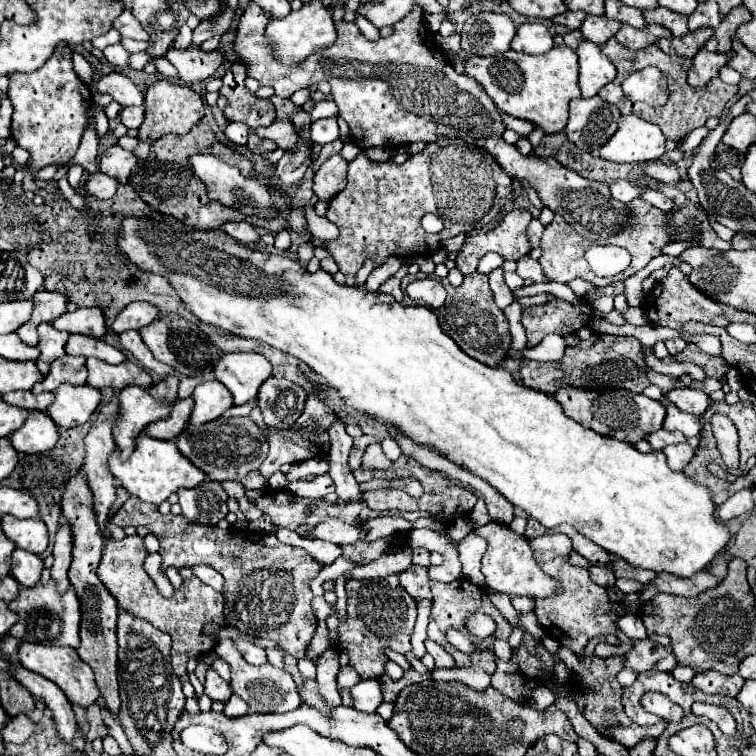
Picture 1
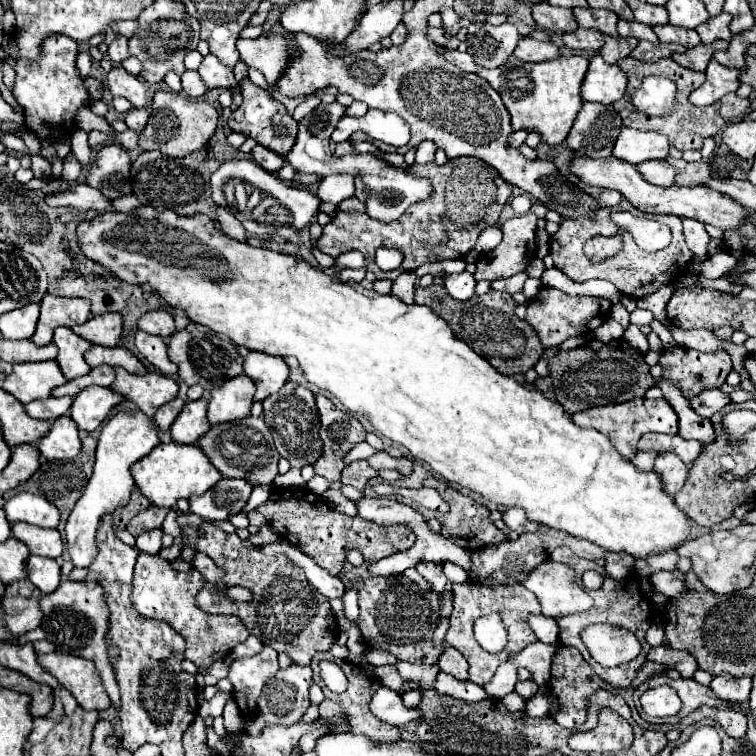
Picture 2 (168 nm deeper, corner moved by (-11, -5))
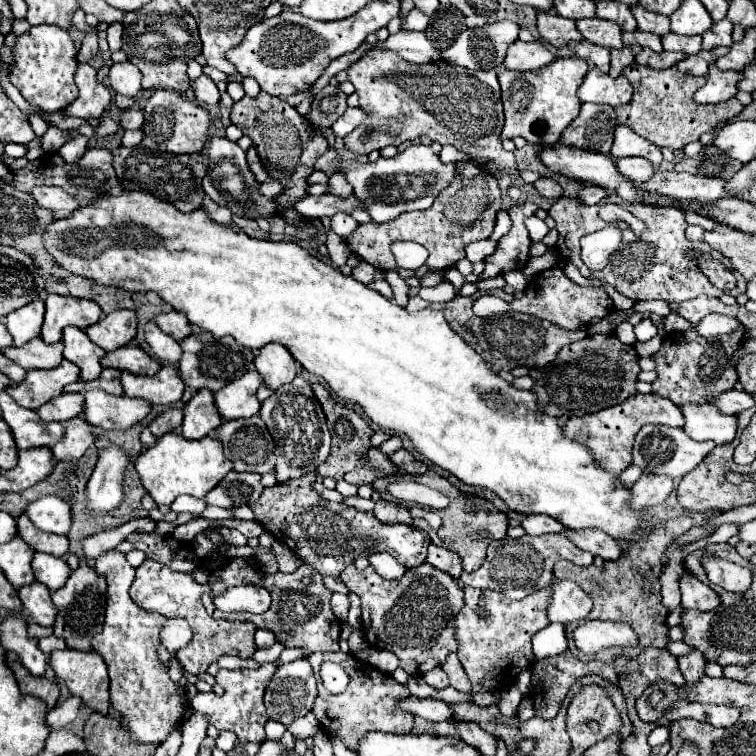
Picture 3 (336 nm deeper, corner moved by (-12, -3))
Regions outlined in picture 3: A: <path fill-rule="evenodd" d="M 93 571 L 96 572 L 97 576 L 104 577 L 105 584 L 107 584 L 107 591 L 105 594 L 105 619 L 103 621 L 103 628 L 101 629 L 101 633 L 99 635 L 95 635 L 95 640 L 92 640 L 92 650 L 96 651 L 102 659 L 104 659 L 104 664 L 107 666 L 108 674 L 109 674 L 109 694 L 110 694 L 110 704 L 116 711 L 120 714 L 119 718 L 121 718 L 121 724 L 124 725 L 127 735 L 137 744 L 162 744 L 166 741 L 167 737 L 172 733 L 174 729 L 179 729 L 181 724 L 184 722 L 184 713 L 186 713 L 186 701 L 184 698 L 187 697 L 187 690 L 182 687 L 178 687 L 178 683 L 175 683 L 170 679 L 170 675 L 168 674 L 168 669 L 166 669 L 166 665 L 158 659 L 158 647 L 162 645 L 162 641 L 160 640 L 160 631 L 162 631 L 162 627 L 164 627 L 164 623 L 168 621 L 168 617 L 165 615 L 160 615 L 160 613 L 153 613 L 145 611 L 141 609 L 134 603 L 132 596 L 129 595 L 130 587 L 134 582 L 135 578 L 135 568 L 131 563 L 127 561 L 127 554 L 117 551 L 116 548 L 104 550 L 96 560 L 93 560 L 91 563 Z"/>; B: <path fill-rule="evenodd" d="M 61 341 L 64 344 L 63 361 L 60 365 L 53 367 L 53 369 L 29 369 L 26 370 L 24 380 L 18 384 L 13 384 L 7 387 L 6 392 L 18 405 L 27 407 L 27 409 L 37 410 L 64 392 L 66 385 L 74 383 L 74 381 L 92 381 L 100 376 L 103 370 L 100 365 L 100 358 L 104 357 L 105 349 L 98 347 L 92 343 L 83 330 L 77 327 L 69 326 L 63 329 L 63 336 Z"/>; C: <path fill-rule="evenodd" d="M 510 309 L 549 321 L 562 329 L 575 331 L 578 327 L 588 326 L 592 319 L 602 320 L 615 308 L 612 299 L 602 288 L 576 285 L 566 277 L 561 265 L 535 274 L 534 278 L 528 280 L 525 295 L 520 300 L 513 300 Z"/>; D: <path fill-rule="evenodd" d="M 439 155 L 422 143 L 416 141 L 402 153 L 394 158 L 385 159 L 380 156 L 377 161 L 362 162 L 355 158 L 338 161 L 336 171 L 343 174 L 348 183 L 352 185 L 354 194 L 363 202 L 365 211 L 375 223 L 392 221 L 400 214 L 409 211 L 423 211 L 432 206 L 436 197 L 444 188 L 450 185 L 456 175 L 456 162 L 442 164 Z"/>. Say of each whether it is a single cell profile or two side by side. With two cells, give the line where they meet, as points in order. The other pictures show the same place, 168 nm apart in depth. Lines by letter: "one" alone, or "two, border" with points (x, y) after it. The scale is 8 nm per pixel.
A: one
B: two, border (63, 359), (66, 358), (75, 366), (78, 370), (79, 379)
C: one
D: one

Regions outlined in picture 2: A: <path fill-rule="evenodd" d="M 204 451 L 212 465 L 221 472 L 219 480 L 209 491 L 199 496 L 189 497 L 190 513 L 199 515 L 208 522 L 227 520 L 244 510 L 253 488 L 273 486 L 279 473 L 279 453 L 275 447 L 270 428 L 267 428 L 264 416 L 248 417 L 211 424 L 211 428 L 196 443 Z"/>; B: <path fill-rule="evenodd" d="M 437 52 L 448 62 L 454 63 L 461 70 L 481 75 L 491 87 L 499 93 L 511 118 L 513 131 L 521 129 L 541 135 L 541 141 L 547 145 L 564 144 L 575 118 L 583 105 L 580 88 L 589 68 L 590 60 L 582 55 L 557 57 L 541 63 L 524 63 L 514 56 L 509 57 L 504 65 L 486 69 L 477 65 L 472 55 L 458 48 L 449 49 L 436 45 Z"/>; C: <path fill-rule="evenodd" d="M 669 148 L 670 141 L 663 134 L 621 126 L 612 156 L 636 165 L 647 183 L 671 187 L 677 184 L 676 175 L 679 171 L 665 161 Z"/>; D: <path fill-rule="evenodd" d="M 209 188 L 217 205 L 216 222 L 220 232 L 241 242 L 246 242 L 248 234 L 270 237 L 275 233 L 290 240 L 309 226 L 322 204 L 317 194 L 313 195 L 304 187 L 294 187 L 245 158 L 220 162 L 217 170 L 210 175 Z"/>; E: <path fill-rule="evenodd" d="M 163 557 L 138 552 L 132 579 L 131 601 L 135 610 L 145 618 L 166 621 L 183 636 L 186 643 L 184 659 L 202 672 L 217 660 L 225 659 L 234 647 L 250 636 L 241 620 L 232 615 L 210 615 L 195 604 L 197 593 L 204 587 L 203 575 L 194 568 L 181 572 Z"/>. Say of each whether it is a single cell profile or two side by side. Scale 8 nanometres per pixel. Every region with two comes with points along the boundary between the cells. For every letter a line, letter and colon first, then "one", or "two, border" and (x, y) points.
A: two, border (222, 478), (242, 478), (254, 487)
B: one
C: two, border (664, 160), (649, 159), (640, 162), (636, 166)
D: two, border (217, 206), (220, 205), (229, 211), (248, 233)
E: one

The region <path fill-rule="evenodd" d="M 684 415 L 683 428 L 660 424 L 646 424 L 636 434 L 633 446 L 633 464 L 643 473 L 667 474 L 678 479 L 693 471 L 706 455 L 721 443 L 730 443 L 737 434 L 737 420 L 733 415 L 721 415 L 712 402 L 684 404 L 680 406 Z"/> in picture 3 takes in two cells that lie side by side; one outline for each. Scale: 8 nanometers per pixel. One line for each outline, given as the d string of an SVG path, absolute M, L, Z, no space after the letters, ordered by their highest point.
M712 402L684 404L680 406L684 415L683 430L697 442L707 440L714 443L730 443L737 434L737 420L733 415L721 415Z
M646 424L636 434L633 446L633 464L643 473L667 474L678 479L693 471L717 443L707 440L693 441L683 428L667 427L660 424Z

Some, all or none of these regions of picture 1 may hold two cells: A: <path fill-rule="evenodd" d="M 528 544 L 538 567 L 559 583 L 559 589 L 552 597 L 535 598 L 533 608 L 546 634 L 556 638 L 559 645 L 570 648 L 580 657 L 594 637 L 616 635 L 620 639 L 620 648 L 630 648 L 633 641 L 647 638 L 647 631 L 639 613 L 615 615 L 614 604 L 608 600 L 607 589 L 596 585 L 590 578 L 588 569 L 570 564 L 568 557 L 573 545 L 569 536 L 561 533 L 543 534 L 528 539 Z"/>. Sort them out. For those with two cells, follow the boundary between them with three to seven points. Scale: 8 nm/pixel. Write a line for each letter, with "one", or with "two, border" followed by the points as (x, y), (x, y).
A: two, border (619, 617), (614, 621), (614, 624), (632, 641)

